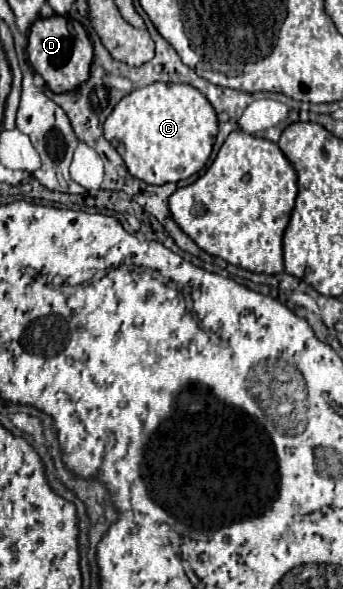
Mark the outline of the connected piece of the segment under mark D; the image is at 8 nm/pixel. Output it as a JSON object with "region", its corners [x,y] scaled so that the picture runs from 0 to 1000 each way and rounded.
{"region":[[[155,27],[155,31],[108,31],[85,51],[85,109],[96,119],[131,136],[137,149],[160,160],[207,156],[242,146],[259,132],[265,105],[271,105],[271,78],[254,65],[248,48],[207,31]]]}

